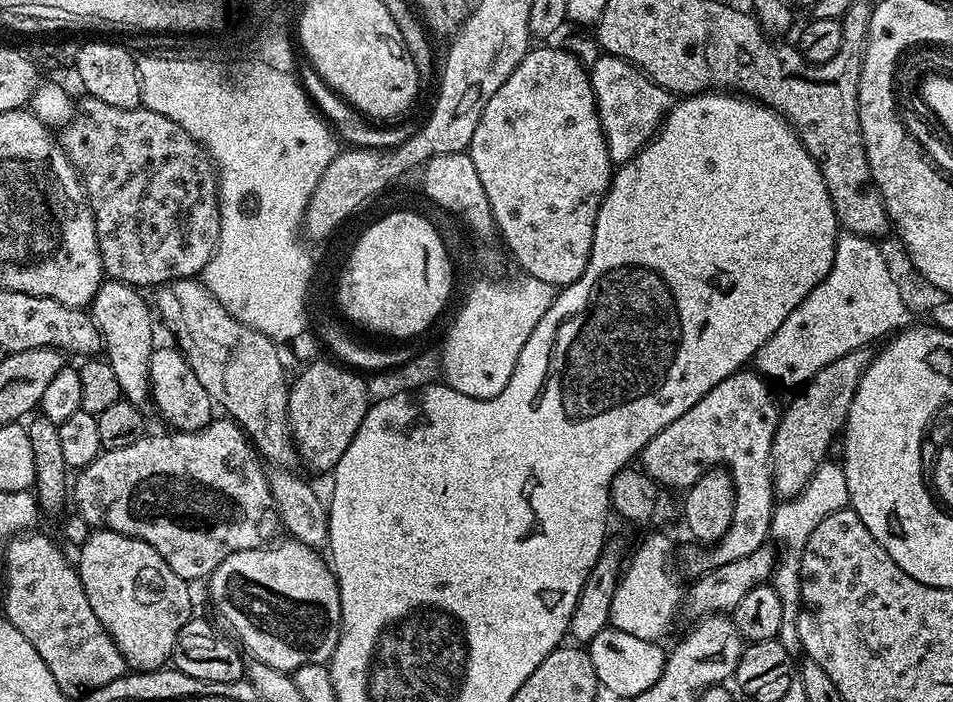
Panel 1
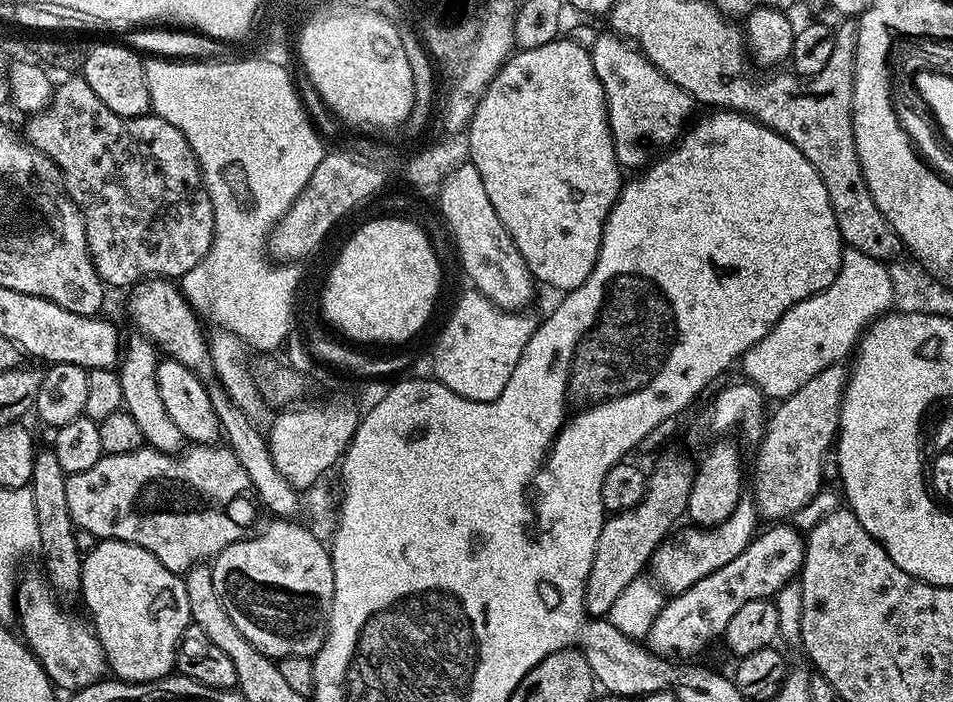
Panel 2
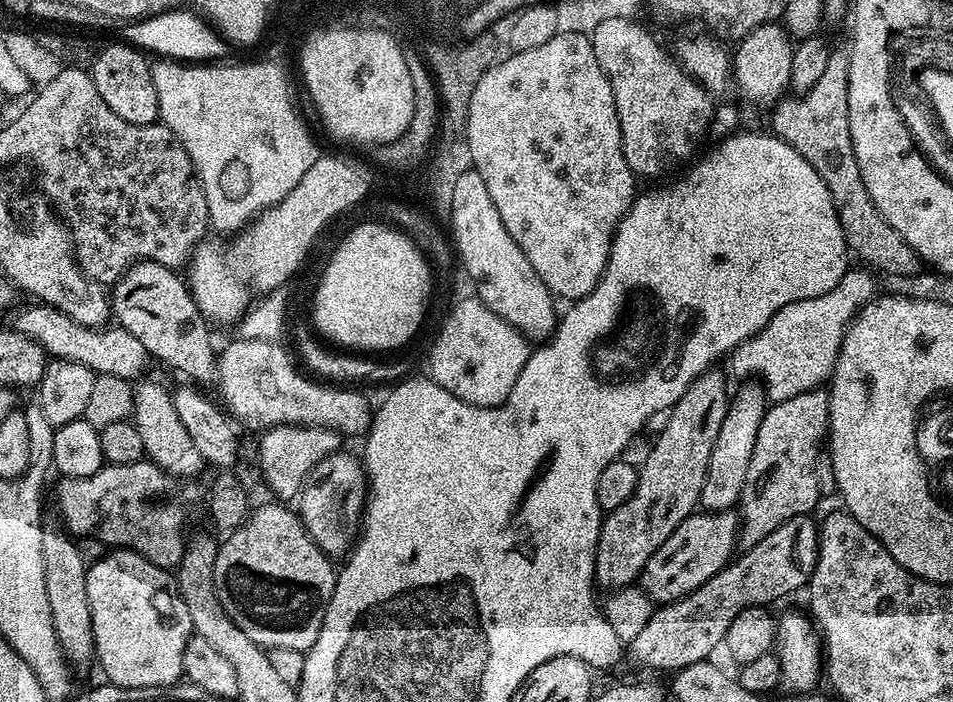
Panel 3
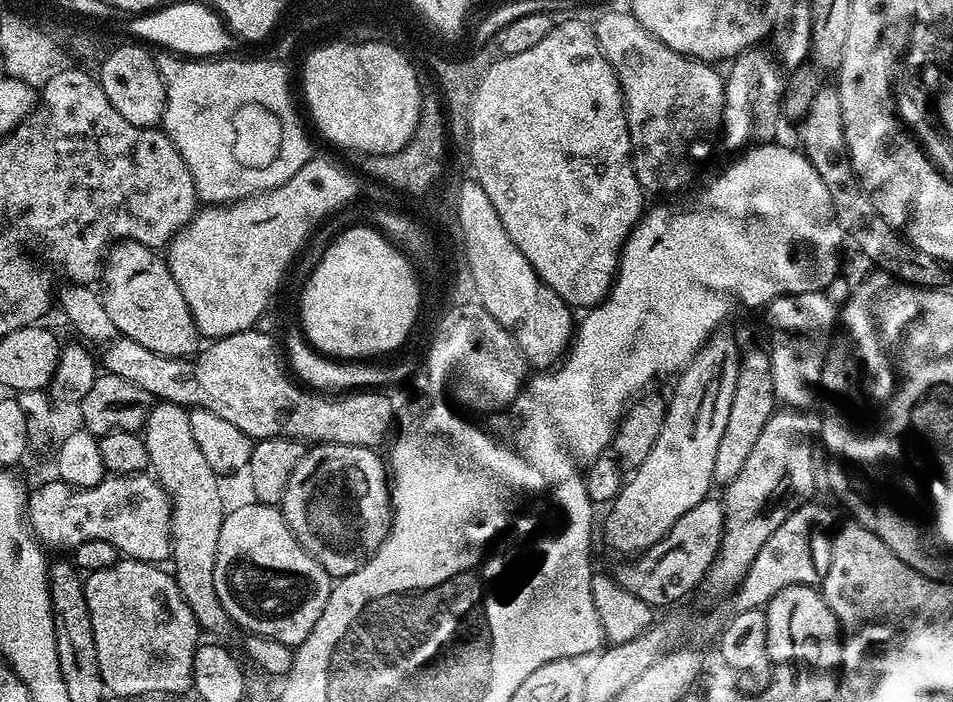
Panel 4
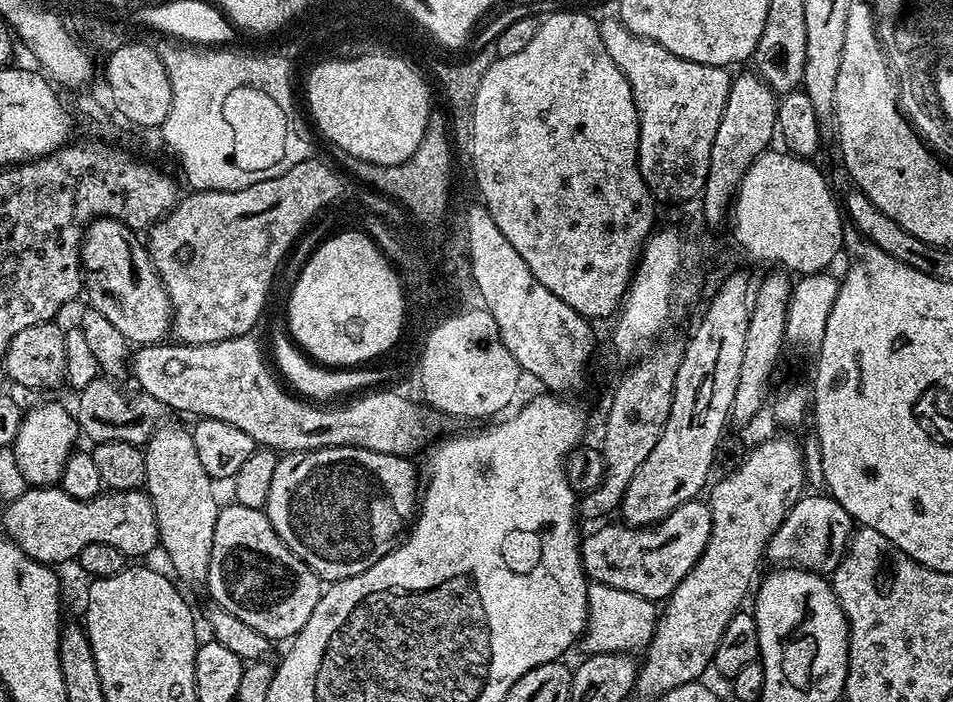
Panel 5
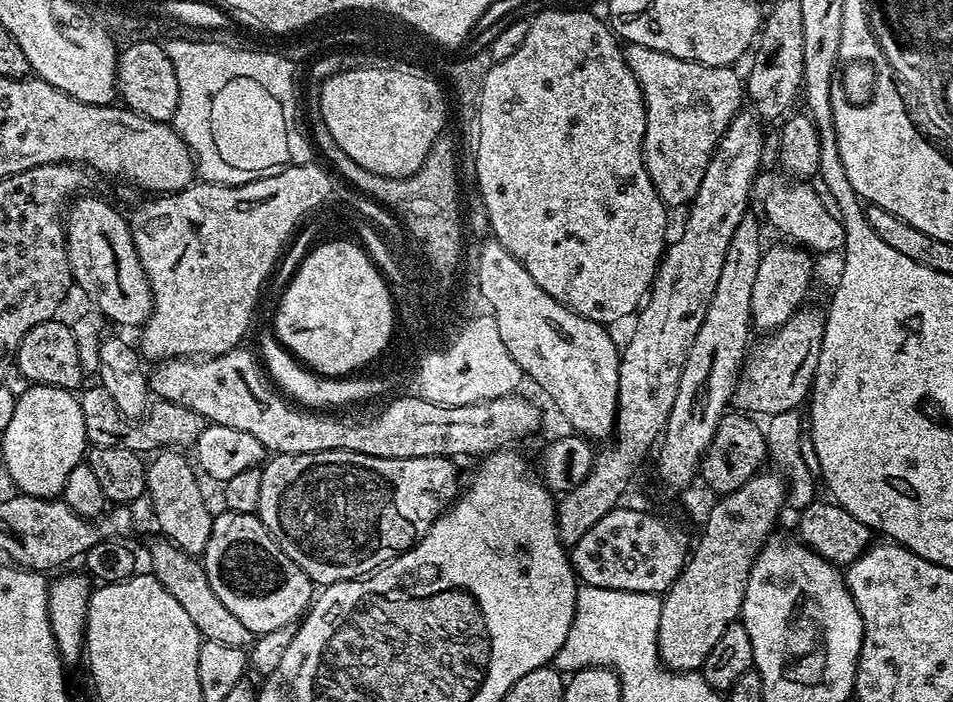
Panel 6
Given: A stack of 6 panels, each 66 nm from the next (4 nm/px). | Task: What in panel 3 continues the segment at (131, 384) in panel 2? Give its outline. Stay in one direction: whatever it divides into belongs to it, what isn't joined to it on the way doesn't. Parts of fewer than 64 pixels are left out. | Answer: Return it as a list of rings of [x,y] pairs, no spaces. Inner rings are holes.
[[[141,379],[132,390],[131,419],[138,434],[142,434],[145,457],[177,478],[196,476],[200,471],[205,471],[202,454],[198,454],[186,426],[182,426],[182,421],[178,419],[178,410],[174,410],[172,392],[164,389],[156,380],[143,380]]]

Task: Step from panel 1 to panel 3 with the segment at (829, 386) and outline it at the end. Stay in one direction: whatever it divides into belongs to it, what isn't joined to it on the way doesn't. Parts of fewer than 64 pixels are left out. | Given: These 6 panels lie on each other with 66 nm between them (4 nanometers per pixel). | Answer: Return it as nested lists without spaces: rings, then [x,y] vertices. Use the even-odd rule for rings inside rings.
[[[823,387],[810,390],[806,394],[797,394],[794,398],[777,400],[769,407],[762,418],[762,426],[758,426],[758,438],[754,442],[754,454],[750,454],[750,470],[746,470],[746,482],[742,486],[742,494],[738,505],[738,540],[744,546],[762,542],[766,534],[774,534],[778,526],[795,516],[806,516],[815,513],[816,503],[821,503],[819,494],[819,476],[815,474],[818,456],[822,445],[829,435],[828,415],[830,402],[827,391]]]

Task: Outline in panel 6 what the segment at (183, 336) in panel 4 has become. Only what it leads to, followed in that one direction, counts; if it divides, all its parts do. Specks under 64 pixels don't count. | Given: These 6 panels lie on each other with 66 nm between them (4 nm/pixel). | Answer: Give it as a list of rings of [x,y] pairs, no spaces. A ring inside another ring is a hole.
[[[77,195],[71,201],[64,222],[75,287],[81,288],[96,303],[93,304],[95,311],[111,323],[113,320],[133,330],[139,329],[152,313],[152,287],[134,246],[129,217],[96,196],[84,195]]]

